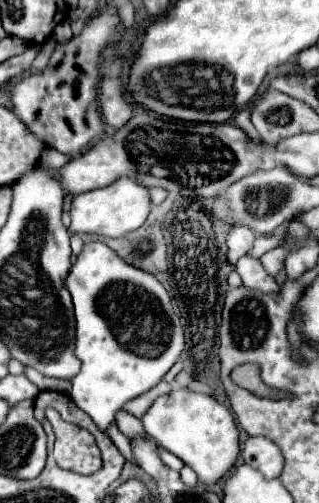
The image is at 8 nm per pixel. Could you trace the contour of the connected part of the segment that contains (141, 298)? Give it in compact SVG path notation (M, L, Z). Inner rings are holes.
M103 242L85 244L65 284L75 304L75 354L81 360L81 372L73 378L73 390L69 396L85 414L91 416L97 428L107 434L107 428L115 420L115 412L121 410L129 400L157 386L175 364L175 360L181 356L185 348L183 326L173 312L171 298L163 284L153 274L127 264L123 258L117 258L117 254Z

